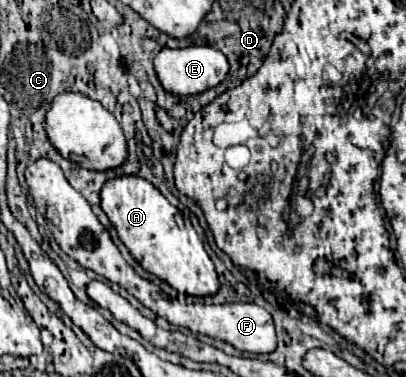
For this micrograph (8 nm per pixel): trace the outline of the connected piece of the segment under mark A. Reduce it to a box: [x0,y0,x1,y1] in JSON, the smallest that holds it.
[100,176,218,296]

